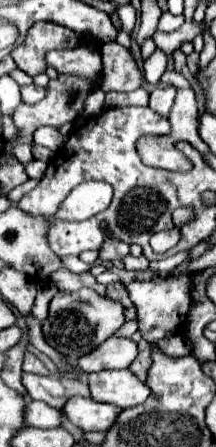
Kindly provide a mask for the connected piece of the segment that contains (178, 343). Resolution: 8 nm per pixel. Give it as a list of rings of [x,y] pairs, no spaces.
[[[176,334],[172,337],[168,337],[157,342],[157,348],[167,354],[167,356],[173,356],[173,358],[179,358],[181,356],[188,355],[192,348],[187,343],[182,334]]]

